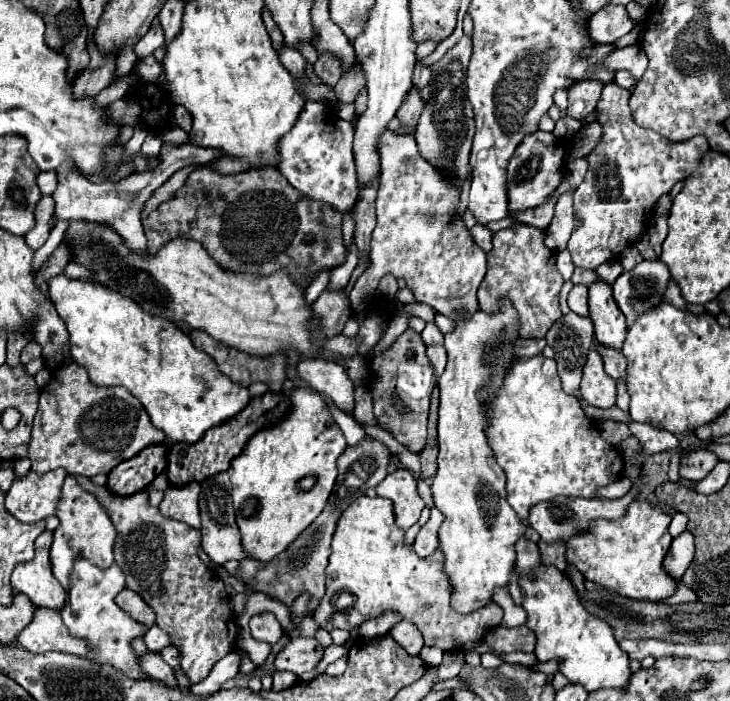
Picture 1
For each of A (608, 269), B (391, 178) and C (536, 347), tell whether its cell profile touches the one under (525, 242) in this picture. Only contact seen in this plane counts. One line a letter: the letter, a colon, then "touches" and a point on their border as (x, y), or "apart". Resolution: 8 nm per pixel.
A: apart
B: touches (481, 282)
C: touches (531, 338)

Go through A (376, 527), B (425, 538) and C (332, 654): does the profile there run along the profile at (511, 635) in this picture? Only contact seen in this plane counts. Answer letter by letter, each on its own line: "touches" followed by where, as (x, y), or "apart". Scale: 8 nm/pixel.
A: touches (490, 630)
B: apart
C: apart

